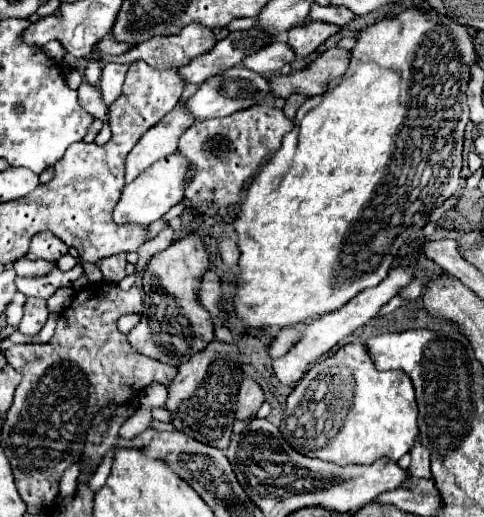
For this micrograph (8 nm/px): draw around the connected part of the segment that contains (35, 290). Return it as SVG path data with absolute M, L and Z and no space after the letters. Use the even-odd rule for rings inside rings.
M78 260L78 264L70 270L70 272L62 272L58 268L54 268L50 274L42 276L42 278L16 278L16 286L24 296L36 296L36 298L50 298L54 294L56 288L60 286L72 286L72 282L84 272L82 262Z

